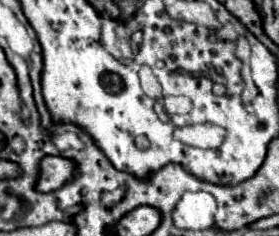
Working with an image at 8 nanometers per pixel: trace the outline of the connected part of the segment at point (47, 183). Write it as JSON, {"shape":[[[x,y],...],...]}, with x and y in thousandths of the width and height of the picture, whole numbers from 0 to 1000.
{"shape":[[[158,665],[143,691],[136,809],[201,809],[272,742],[272,691],[244,665]]]}

